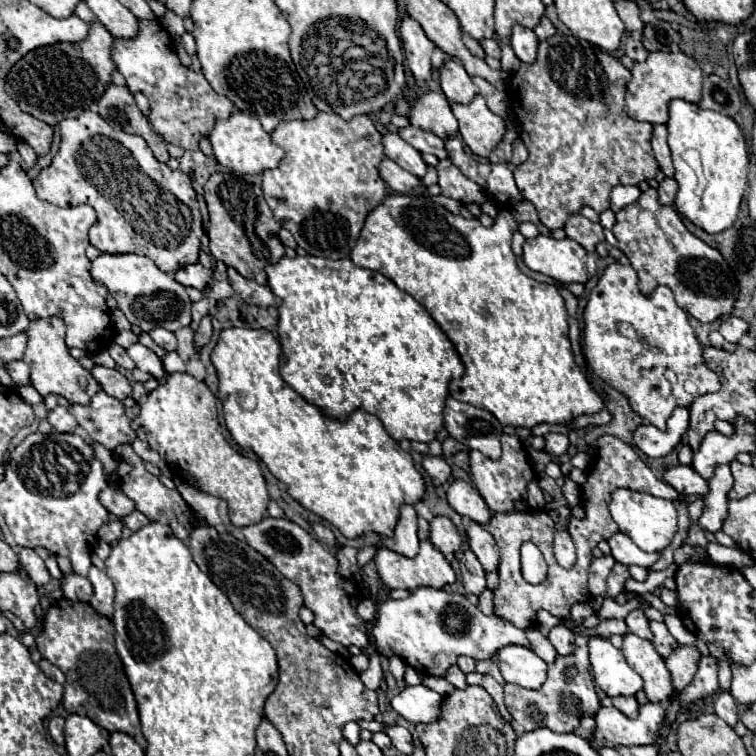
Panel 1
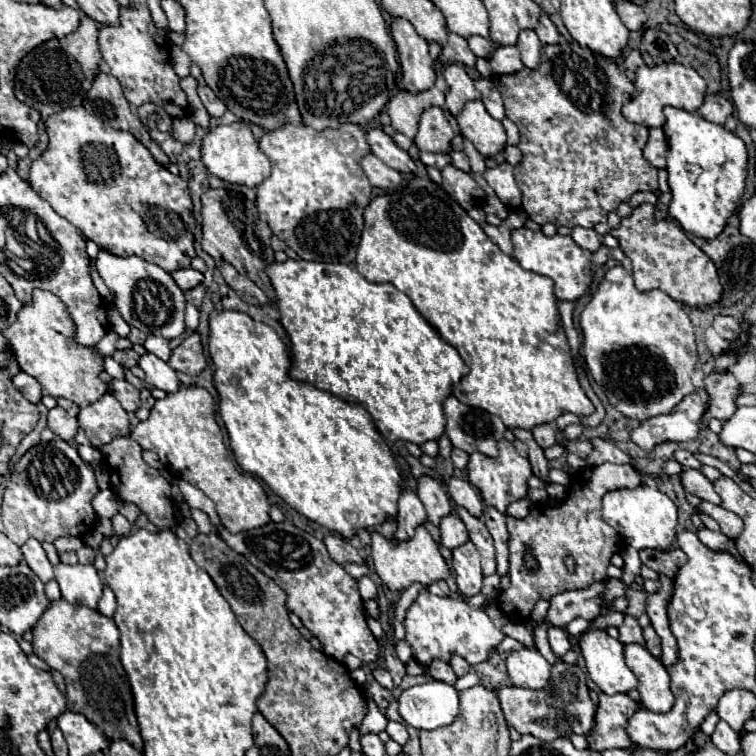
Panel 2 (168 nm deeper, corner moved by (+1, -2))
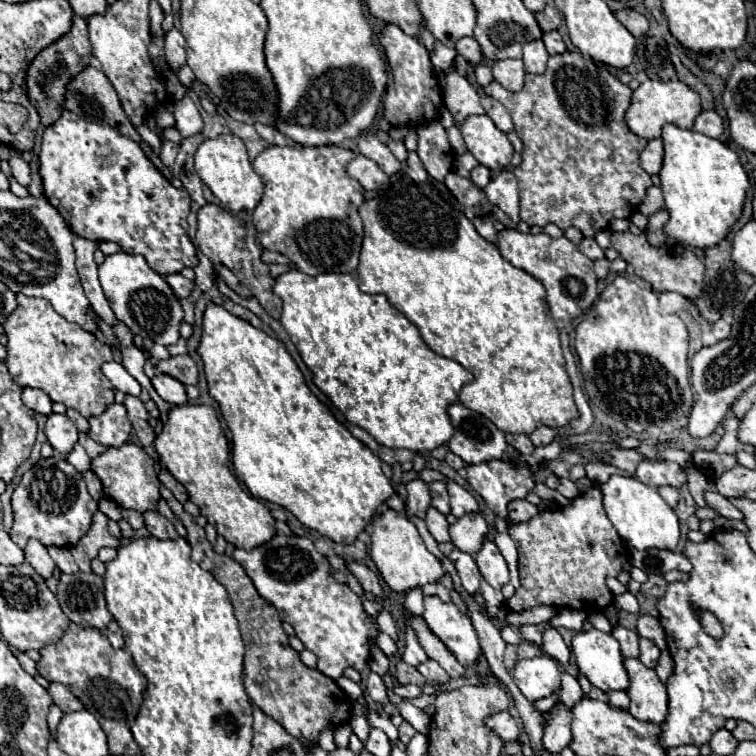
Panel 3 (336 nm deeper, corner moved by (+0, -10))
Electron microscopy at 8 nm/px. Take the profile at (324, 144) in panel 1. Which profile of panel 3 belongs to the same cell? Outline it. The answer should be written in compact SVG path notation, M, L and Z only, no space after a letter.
M269 146L255 158L253 170L263 180L263 198L253 210L253 224L263 248L287 256L301 272L309 276L317 276L321 272L351 274L357 270L363 240L363 224L357 208L365 198L361 184L345 172L345 166L353 156L355 152L343 146Z

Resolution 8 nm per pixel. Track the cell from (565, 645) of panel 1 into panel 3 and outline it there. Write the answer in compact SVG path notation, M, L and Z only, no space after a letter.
M547 628L547 630L543 632L543 644L541 644L541 648L543 648L543 652L549 654L553 660L557 660L557 662L561 662L561 664L567 664L567 662L569 662L571 652L569 652L567 644L563 642L561 634L559 634L555 628Z

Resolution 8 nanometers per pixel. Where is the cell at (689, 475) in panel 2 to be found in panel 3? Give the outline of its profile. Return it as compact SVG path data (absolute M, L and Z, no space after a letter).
M707 492L705 500L707 500L707 506L717 510L721 516L731 518L731 520L743 520L743 514L725 496L719 496L717 492Z

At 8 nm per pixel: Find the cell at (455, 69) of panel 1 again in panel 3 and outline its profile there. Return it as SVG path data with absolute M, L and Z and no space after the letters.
M457 72L447 74L447 82L445 82L445 106L451 112L453 120L457 124L463 124L467 116L473 114L485 114L481 102L479 102L479 94L475 90L473 84L469 84L469 80Z

